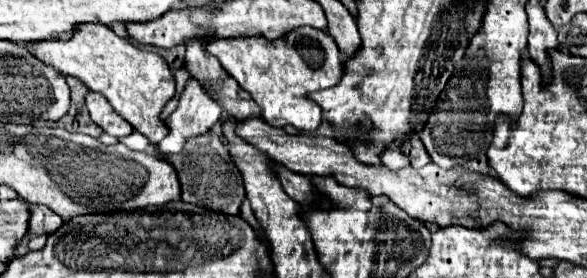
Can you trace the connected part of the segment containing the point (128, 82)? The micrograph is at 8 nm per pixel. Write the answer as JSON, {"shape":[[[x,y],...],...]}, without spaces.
{"shape":[[[82,24],[82,28],[74,28],[72,38],[68,40],[42,40],[38,44],[24,46],[44,64],[58,68],[66,76],[82,80],[88,90],[106,96],[112,108],[128,120],[134,130],[148,136],[152,144],[158,144],[166,136],[168,128],[158,116],[166,102],[174,96],[176,88],[174,74],[162,56],[136,48],[128,38],[118,36],[104,24]]]}

